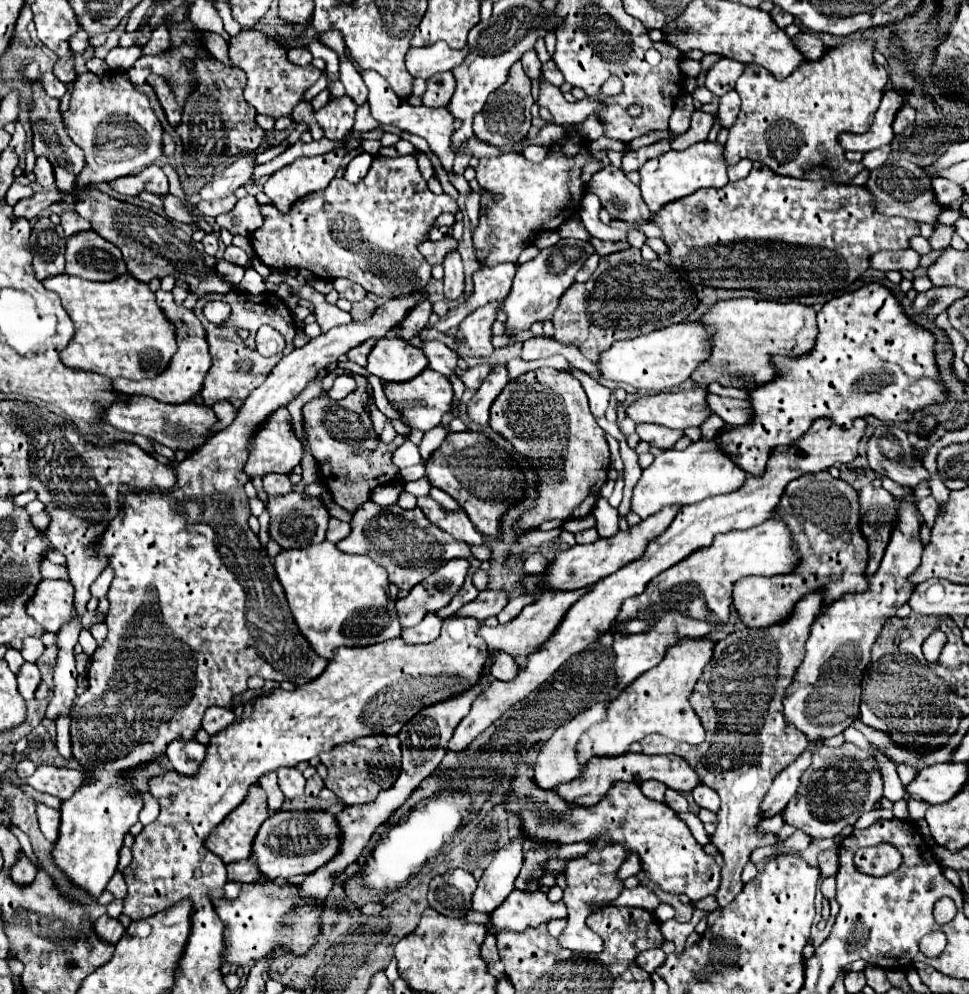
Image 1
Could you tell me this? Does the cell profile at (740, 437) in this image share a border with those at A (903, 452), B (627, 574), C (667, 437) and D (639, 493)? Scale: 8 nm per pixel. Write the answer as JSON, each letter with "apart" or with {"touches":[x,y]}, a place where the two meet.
{"A":{"touches":[886,421]},"B":{"touches":[801,437]},"C":"apart","D":{"touches":[729,457]}}

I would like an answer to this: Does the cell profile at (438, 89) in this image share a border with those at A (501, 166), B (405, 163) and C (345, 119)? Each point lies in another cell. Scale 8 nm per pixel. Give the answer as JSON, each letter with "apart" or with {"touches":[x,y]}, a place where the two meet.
{"A":"apart","B":"apart","C":"apart"}

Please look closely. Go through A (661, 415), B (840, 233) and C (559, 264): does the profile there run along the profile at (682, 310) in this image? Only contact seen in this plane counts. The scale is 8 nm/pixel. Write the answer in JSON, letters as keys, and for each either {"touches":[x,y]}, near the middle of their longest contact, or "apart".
{"A":"apart","B":{"touches":[688,282]},"C":{"touches":[560,298]}}

